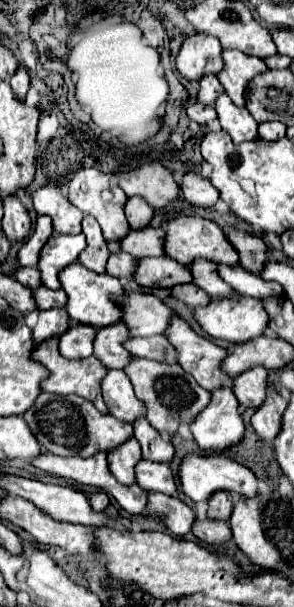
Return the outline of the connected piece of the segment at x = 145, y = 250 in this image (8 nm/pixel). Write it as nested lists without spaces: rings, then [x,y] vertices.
[[[147,226],[145,230],[129,230],[119,242],[121,250],[129,252],[133,258],[145,258],[145,256],[163,256],[163,236],[165,232],[161,228]]]

